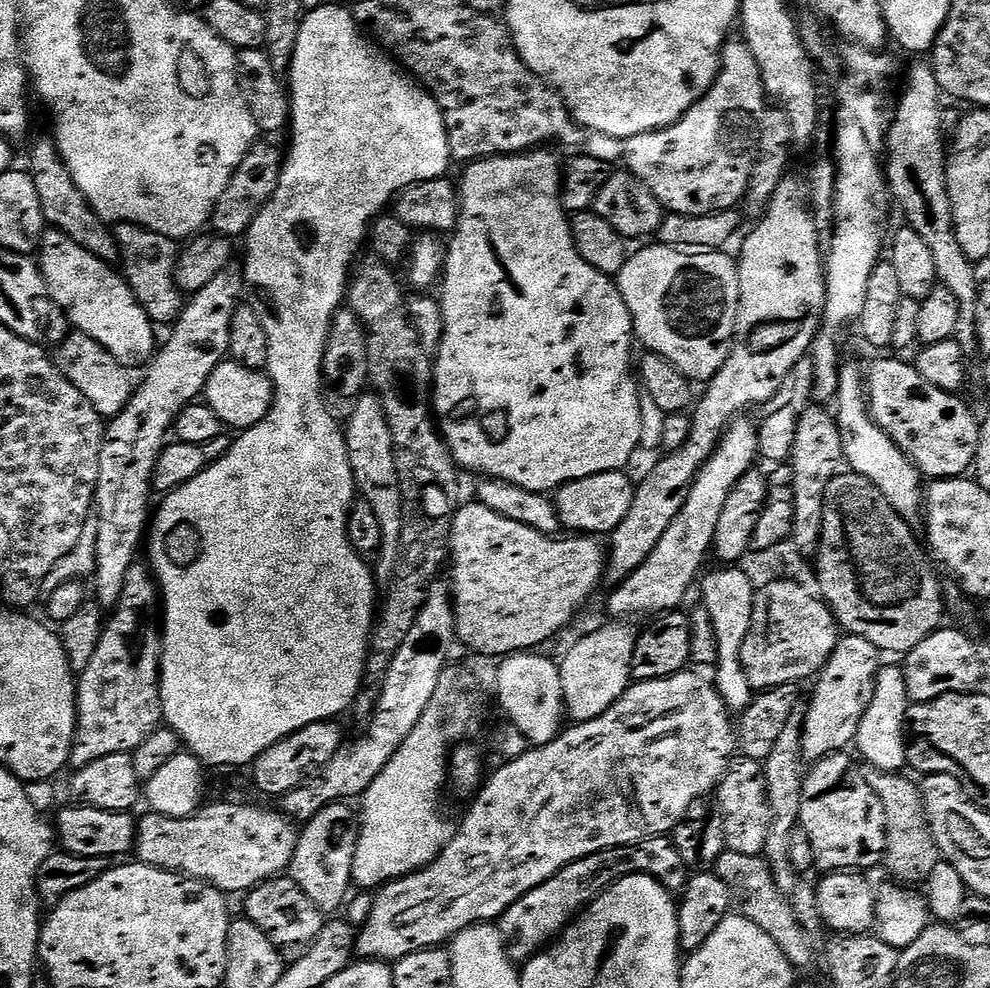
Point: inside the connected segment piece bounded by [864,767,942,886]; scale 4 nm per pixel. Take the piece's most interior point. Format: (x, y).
(912, 855)

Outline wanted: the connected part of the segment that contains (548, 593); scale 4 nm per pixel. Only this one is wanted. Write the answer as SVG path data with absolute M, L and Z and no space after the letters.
M479 502L461 503L452 519L450 534L450 591L456 607L456 639L480 656L503 658L513 652L539 649L552 640L592 596L606 572L606 552L599 539L588 534L549 534L522 522L502 518Z

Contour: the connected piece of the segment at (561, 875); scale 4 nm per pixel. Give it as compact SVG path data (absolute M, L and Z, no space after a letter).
M650 836L637 844L604 848L601 852L570 862L549 880L522 894L522 898L518 898L514 906L510 906L500 915L498 927L506 954L514 962L531 960L537 952L543 952L549 947L615 880L634 874L652 876L660 881L663 888L669 890L683 890L688 885L690 870L673 850L671 839L663 836Z

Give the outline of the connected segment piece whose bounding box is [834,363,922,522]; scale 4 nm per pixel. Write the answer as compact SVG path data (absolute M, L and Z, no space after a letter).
M845 363L840 370L840 385L834 401L836 425L842 434L842 450L847 467L874 482L903 520L916 522L922 516L922 473L911 458L872 421L866 399L866 376L856 364Z

